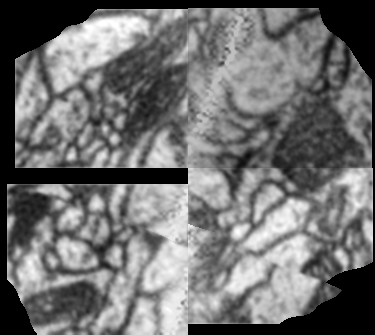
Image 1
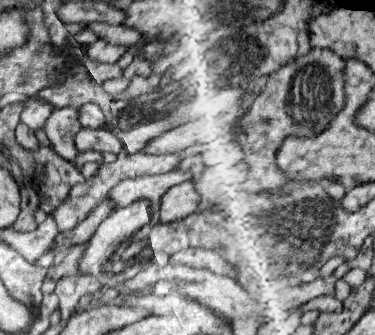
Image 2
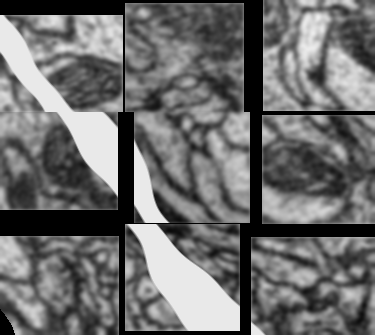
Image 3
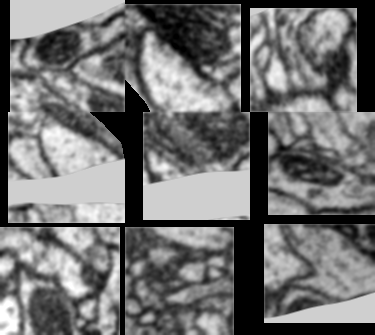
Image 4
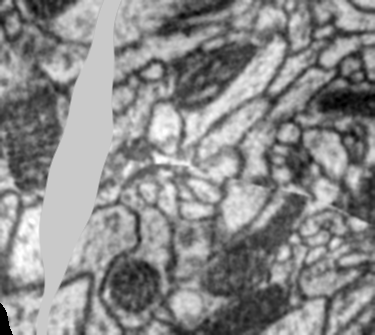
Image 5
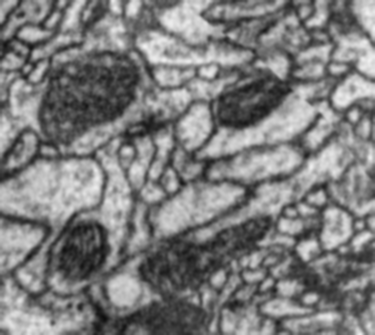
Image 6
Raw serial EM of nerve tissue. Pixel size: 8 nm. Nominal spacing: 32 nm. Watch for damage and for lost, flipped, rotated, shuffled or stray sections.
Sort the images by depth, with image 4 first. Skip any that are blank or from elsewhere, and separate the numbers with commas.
4, 1, 5, 6, 2, 3

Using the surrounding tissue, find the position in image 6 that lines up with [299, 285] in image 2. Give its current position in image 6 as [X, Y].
[68, 49]

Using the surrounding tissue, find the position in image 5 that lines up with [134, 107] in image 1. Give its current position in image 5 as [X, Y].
[268, 260]

